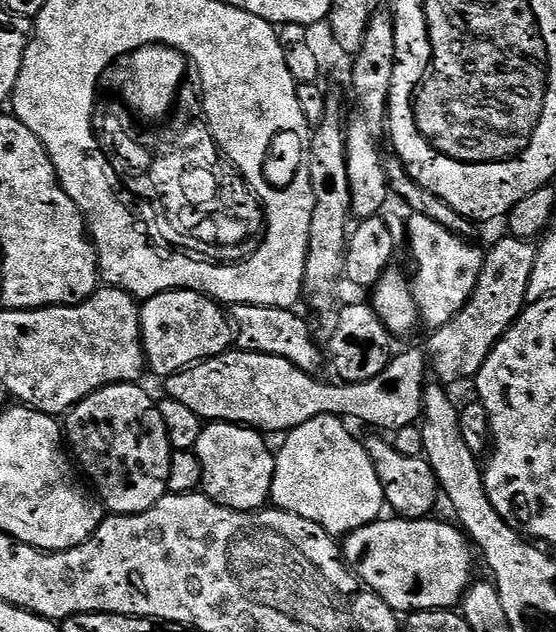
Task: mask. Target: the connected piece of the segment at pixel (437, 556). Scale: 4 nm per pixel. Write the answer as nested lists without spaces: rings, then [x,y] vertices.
[[[390,516],[390,521],[378,519],[359,527],[343,541],[343,557],[350,569],[361,578],[371,593],[376,593],[398,615],[412,615],[422,611],[449,611],[460,606],[466,591],[474,584],[473,557],[475,549],[456,524],[445,521],[409,521],[405,517]]]

